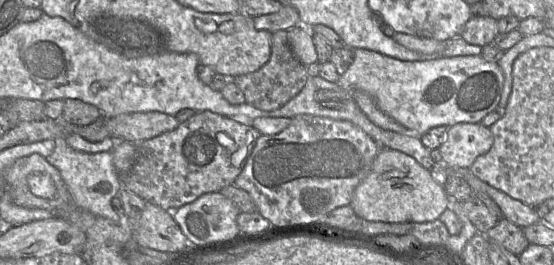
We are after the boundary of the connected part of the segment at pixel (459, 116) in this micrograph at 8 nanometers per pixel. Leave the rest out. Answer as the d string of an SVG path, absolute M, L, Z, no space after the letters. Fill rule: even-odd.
M353 49L353 52L353 62L339 78L341 88L359 90L368 94L383 113L417 136L437 126L451 127L458 123L480 123L499 104L504 84L503 72L498 63L486 61L481 55L406 62L366 49Z

